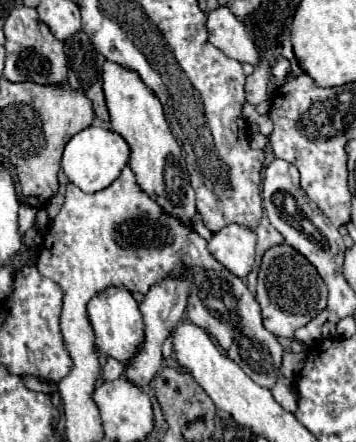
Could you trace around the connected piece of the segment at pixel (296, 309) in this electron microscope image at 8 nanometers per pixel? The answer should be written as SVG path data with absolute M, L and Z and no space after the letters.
M287 244L269 248L263 256L257 284L257 300L263 310L263 326L277 338L293 338L295 330L313 320L327 306L327 286L317 270Z

